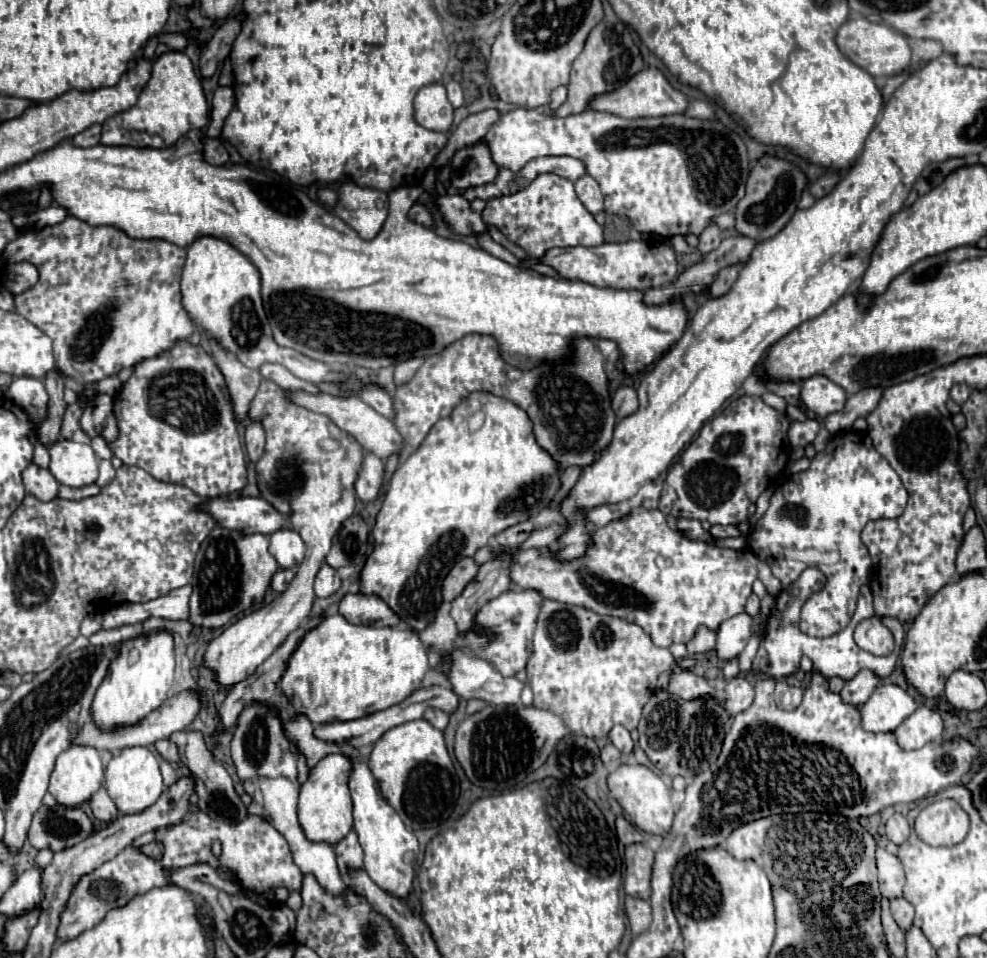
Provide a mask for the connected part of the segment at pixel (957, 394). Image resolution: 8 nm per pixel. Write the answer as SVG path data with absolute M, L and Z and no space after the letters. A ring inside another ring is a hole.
M955 384L955 386L951 388L951 398L953 398L957 404L963 404L963 402L969 398L969 392L971 392L971 388L969 388L967 384Z

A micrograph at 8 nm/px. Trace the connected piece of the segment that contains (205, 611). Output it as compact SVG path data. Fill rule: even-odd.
M223 528L211 530L195 558L195 574L191 580L193 594L189 602L189 622L193 626L225 626L231 618L243 614L247 608L263 600L271 576L279 568L267 546L269 538L265 534L243 534L239 530Z

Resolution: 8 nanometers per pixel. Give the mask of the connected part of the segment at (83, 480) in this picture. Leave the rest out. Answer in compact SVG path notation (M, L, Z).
M57 440L49 446L51 464L49 472L59 484L69 488L83 488L97 480L97 456L89 444L73 440Z

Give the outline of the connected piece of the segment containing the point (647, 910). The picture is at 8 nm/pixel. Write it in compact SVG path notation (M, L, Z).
M627 896L625 898L625 912L627 912L633 936L641 934L651 924L651 904L643 898Z

